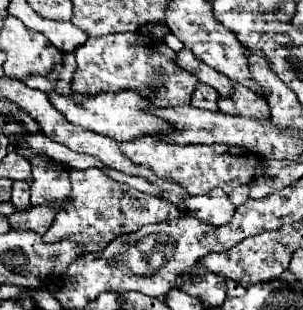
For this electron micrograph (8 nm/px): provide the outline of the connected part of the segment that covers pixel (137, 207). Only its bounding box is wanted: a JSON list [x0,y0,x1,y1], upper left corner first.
[42,169,180,255]

